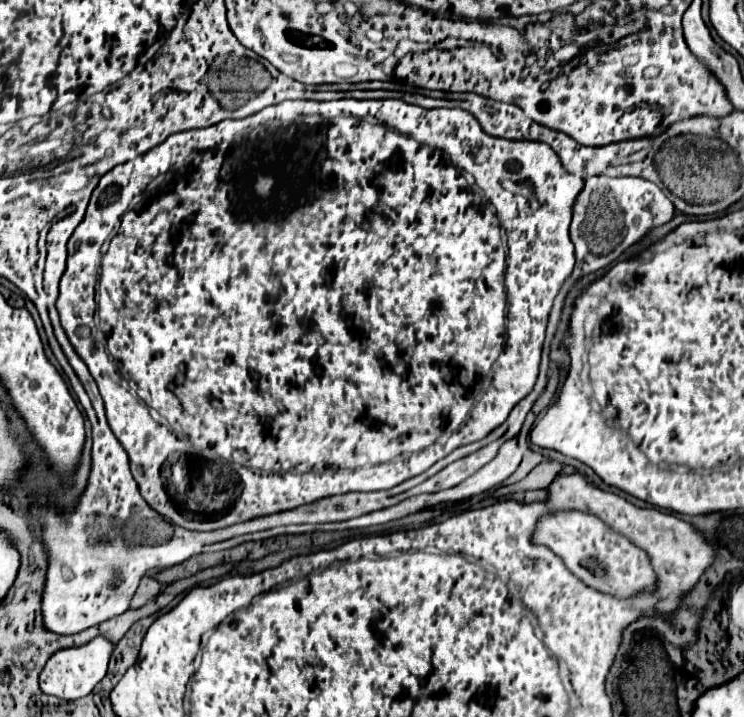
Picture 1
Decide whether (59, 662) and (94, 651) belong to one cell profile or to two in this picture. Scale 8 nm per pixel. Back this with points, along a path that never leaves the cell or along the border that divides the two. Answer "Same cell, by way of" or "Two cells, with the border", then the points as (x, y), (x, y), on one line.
Same cell, by way of (75, 655)

